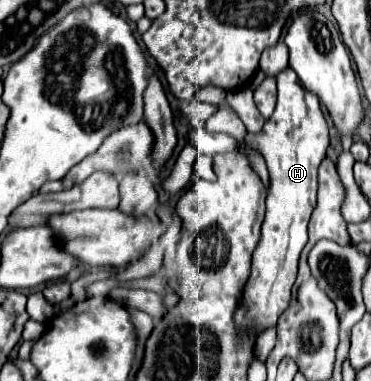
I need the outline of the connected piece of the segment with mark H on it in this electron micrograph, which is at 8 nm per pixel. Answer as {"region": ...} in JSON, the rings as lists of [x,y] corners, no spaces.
{"region":[[[286,67],[284,71],[280,71],[276,75],[276,83],[278,83],[276,109],[274,109],[272,117],[266,121],[262,133],[256,135],[256,145],[260,147],[256,151],[262,153],[262,157],[266,159],[268,171],[270,171],[270,189],[268,189],[268,197],[266,197],[266,219],[262,225],[262,237],[260,237],[260,243],[252,257],[252,273],[250,273],[250,279],[244,289],[242,305],[234,315],[234,321],[242,329],[244,327],[268,329],[268,327],[276,325],[278,317],[286,311],[286,307],[290,303],[290,291],[292,291],[296,271],[298,271],[298,257],[300,257],[302,247],[306,245],[306,239],[308,239],[306,227],[308,227],[308,221],[310,221],[310,215],[312,215],[314,203],[316,203],[318,163],[322,163],[322,159],[326,157],[326,147],[328,147],[328,125],[322,115],[318,97],[310,95],[310,91],[306,91],[306,87],[302,87],[302,83],[298,83],[298,75],[294,75],[294,71],[290,67]]]}

